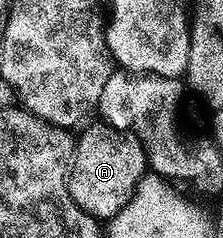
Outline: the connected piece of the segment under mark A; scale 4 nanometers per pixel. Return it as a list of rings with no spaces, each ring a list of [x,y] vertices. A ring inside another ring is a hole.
[[[105,121],[97,122],[82,136],[79,134],[74,144],[74,163],[70,167],[70,196],[72,201],[76,201],[76,205],[80,205],[80,209],[93,215],[95,219],[109,221],[134,196],[138,182],[147,174],[148,164],[146,151],[135,135],[131,135],[129,131],[117,131]]]

